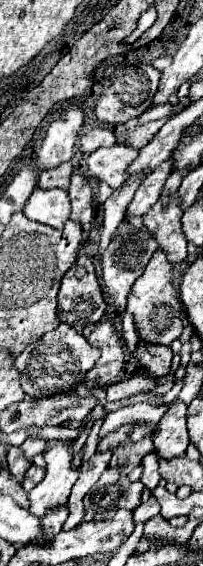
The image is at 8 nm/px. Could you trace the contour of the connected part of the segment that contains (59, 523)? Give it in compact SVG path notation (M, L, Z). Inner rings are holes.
M61 505L59 509L51 509L51 513L47 513L47 517L43 517L43 519L41 519L41 525L43 525L43 531L45 531L47 539L55 537L55 533L59 533L59 531L61 531L61 527L63 527L63 523L65 523L67 515L69 515L67 507L65 507L65 505Z

